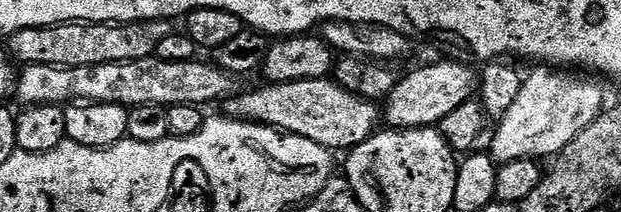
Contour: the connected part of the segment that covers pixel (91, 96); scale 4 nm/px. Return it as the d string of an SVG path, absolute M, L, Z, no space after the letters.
M158 57L141 58L131 62L113 62L112 64L88 64L80 68L67 66L49 66L48 64L27 65L26 70L17 75L16 90L18 98L26 108L35 106L62 106L63 104L107 102L124 107L140 104L192 104L205 107L206 102L218 102L229 99L235 93L235 75L221 70L213 61L165 62Z

